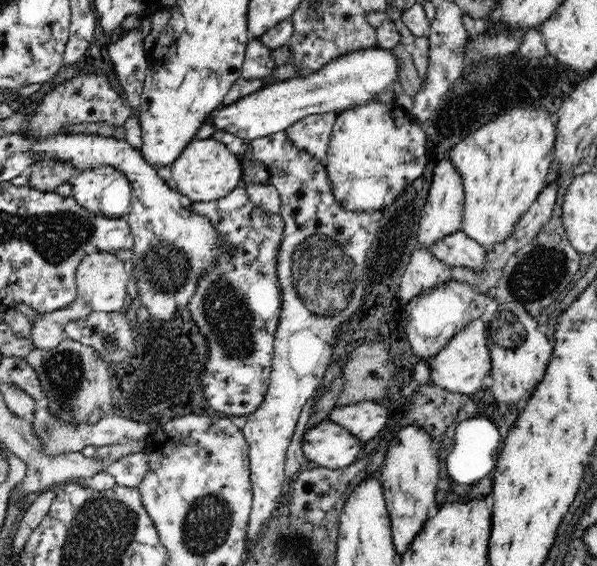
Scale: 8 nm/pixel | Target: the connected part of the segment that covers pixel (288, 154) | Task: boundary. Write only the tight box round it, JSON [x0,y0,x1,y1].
[242,132,382,547]

